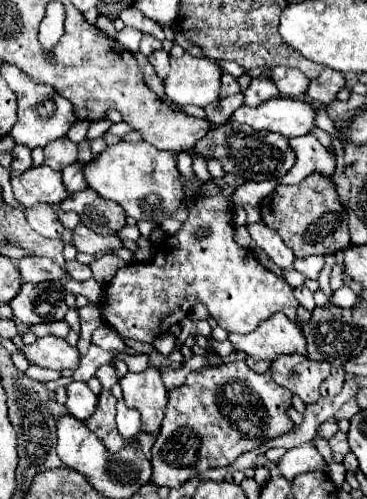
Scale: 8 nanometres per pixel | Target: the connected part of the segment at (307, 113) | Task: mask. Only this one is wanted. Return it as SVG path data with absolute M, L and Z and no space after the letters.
M271 97L257 107L239 107L233 113L233 121L245 123L257 131L277 131L285 137L307 135L315 125L315 109L301 99Z

